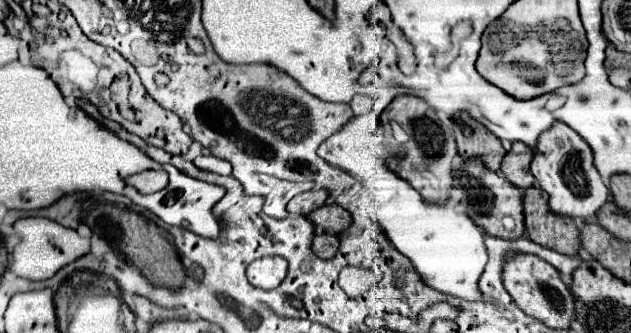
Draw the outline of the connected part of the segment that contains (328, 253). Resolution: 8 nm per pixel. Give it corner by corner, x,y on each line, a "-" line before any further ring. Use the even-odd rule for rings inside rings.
321,233
321,235
315,235
313,237
313,253
321,259
331,259
335,253
337,253
337,247
339,247
339,239
337,235
331,235
331,233

